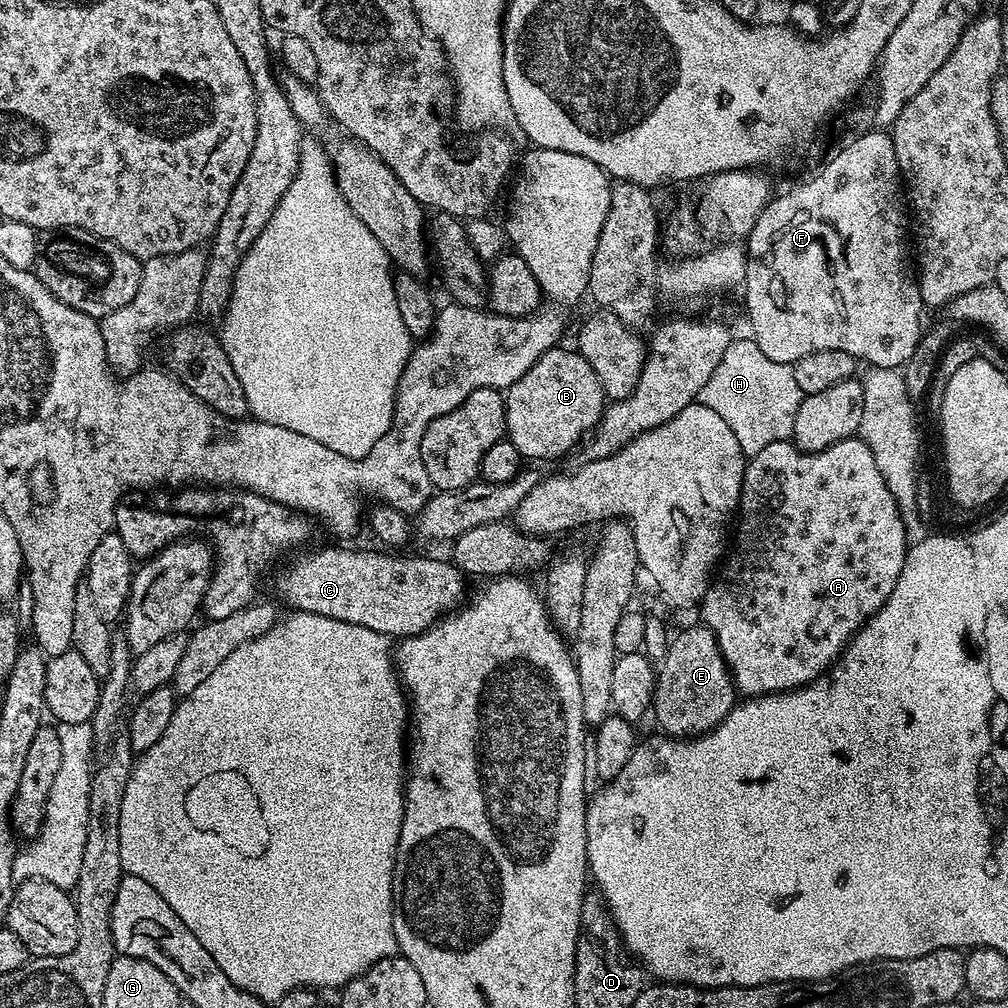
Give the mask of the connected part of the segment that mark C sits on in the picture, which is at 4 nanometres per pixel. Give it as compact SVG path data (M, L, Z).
M320 548L317 552L308 552L305 556L298 557L293 564L286 565L277 574L276 592L289 604L289 609L313 612L326 618L366 626L389 638L422 634L437 620L443 620L465 603L466 576L447 559L431 560L428 556L400 556L404 554L379 551L359 552L356 548Z

